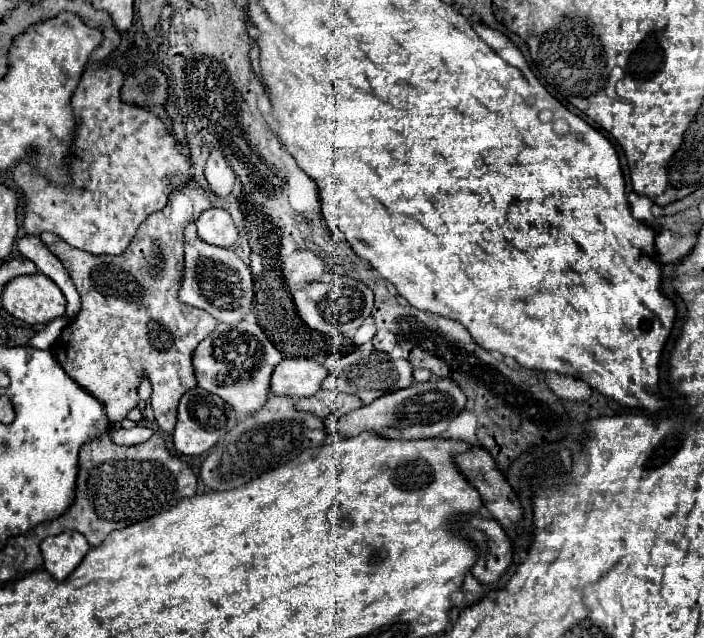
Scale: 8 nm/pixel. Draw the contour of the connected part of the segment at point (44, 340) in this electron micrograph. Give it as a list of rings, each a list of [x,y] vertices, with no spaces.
[[[58,316],[58,318],[54,318],[54,320],[48,322],[40,332],[36,332],[36,336],[30,340],[30,344],[32,344],[34,348],[48,350],[48,348],[54,344],[54,340],[58,338],[58,334],[62,332],[62,328],[66,326],[66,322],[68,322],[68,316]]]

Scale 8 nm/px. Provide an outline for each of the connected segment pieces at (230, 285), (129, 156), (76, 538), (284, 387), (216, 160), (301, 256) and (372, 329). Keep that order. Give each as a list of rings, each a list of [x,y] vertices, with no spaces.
[[[188,224],[184,240],[186,240],[184,242],[186,264],[184,264],[184,278],[178,292],[178,300],[182,304],[206,310],[218,322],[224,324],[242,322],[246,314],[252,312],[256,296],[250,268],[230,248],[220,248],[204,242],[196,232],[196,224]]]
[[[92,64],[84,72],[72,96],[78,128],[70,154],[70,184],[66,188],[52,186],[44,176],[34,172],[30,164],[18,164],[14,168],[14,182],[26,202],[26,214],[22,222],[26,234],[40,236],[42,232],[52,232],[66,240],[70,246],[90,254],[120,254],[120,244],[128,246],[140,224],[154,210],[162,210],[166,206],[170,192],[192,178],[192,162],[180,152],[180,144],[166,128],[166,124],[146,108],[124,104],[118,96],[120,86],[122,74],[112,66]]]
[[[64,532],[44,538],[40,550],[46,572],[54,576],[54,580],[64,580],[82,562],[86,552],[90,550],[90,544],[80,532]]]
[[[286,358],[274,368],[272,392],[290,398],[314,396],[326,376],[328,368],[320,362],[310,358]]]
[[[212,148],[210,152],[210,158],[206,162],[206,180],[208,180],[208,186],[218,196],[226,196],[232,192],[232,184],[236,176],[234,176],[234,170],[230,168],[230,162],[226,160],[226,154],[220,148]]]
[[[298,250],[290,256],[282,256],[282,274],[291,293],[302,289],[308,282],[320,280],[324,272],[324,262],[310,250]]]
[[[368,320],[366,324],[362,324],[362,326],[357,329],[354,337],[352,338],[352,348],[355,349],[356,347],[371,341],[376,332],[376,325],[372,320]]]

